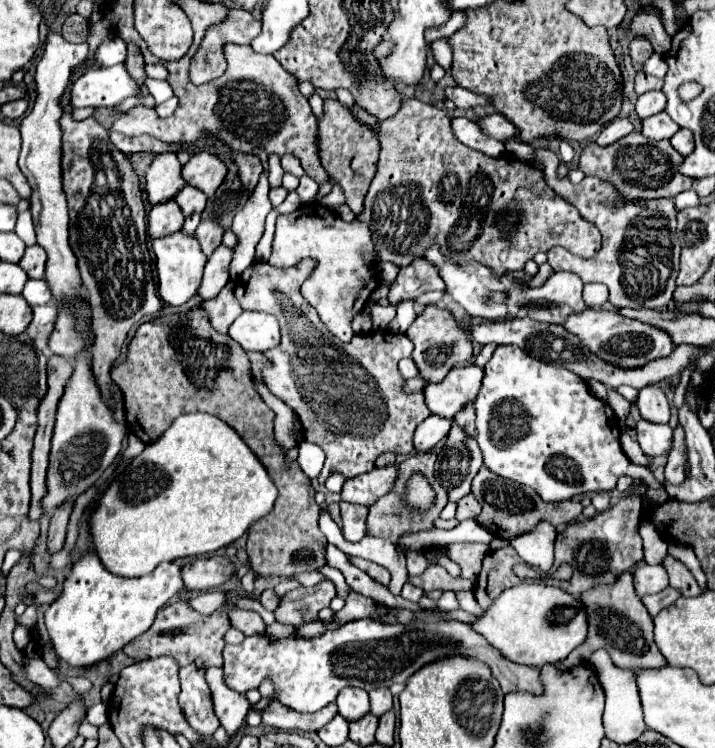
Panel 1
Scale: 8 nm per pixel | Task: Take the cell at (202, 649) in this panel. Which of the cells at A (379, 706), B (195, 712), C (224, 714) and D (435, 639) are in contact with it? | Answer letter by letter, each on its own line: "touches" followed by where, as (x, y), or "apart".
A: apart
B: touches (195, 665)
C: touches (214, 666)
D: touches (222, 656)

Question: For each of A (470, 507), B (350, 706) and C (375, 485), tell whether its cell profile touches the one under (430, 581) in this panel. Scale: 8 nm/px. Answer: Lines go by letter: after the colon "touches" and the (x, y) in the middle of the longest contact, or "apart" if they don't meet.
A: apart
B: apart
C: apart

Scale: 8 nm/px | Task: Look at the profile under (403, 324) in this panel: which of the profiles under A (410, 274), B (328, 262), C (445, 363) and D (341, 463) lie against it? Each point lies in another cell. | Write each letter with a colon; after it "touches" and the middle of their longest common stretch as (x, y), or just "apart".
A: touches (404, 300)
B: apart
C: touches (411, 324)
D: touches (394, 333)

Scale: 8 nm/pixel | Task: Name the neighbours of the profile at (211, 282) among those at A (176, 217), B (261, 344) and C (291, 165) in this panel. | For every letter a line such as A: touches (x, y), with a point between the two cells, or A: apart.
A: apart
B: apart
C: apart

